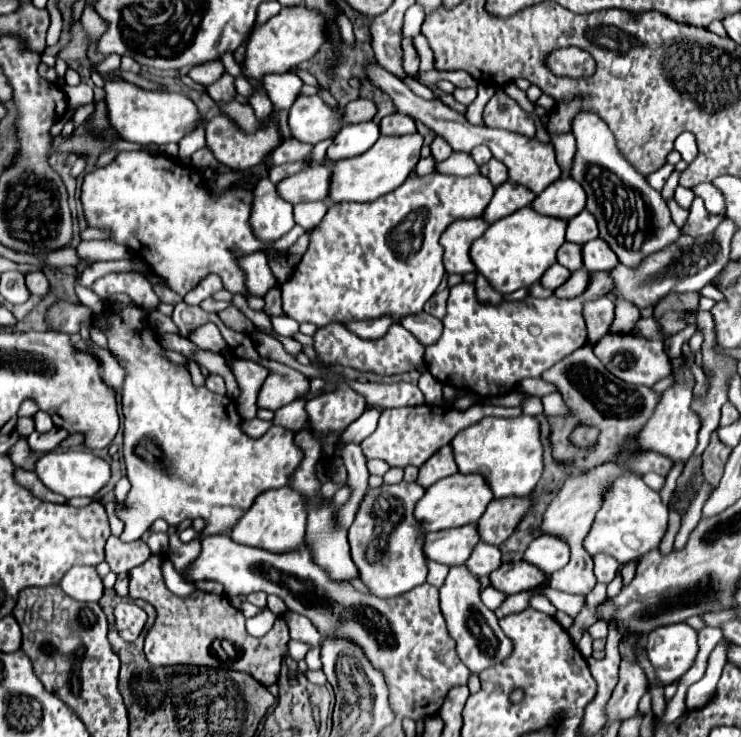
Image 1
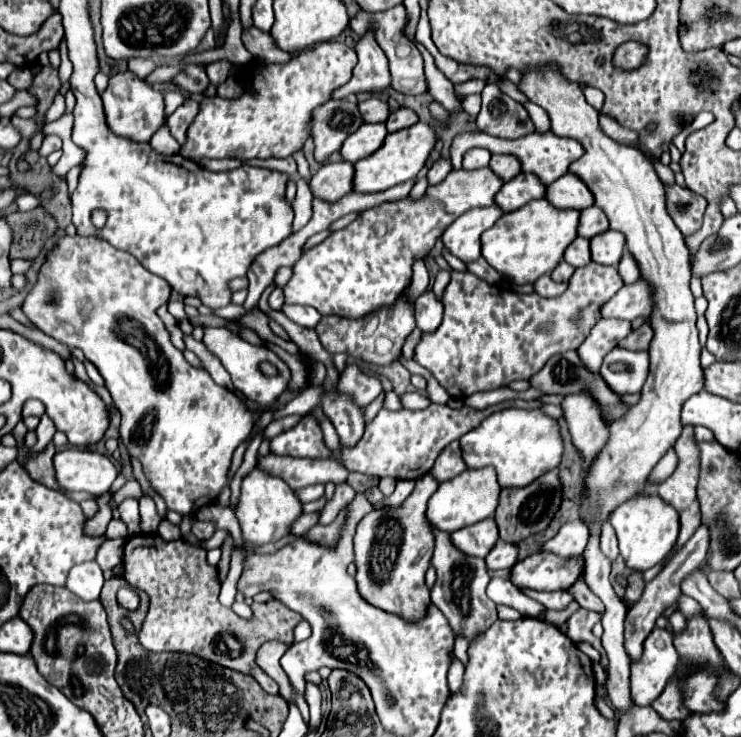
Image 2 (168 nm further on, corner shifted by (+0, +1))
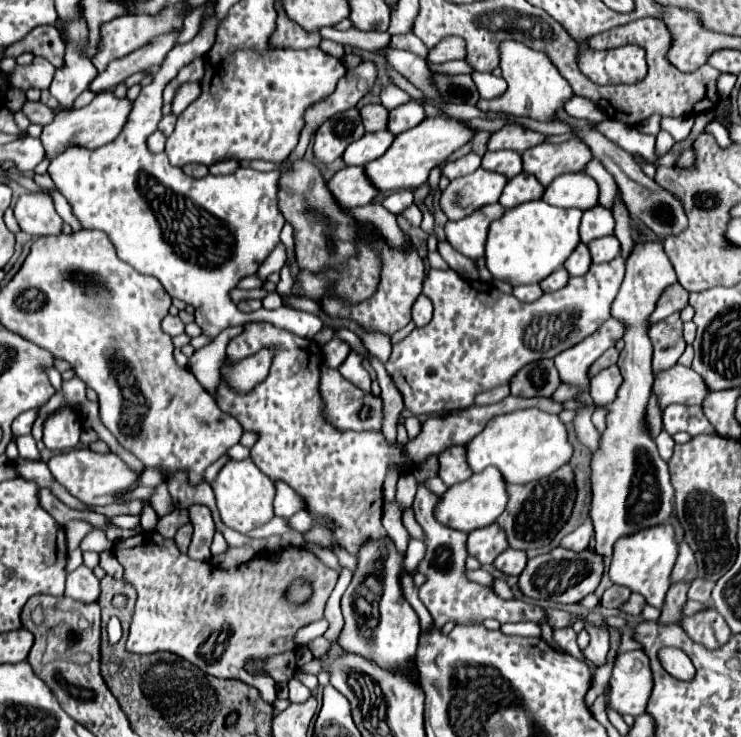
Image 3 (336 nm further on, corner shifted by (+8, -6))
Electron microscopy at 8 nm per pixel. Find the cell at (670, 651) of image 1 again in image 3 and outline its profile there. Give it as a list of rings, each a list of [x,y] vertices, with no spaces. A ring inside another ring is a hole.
[[[642,650],[618,654],[610,680],[608,706],[620,716],[630,714],[636,718],[644,714],[652,690],[650,660],[646,654]]]

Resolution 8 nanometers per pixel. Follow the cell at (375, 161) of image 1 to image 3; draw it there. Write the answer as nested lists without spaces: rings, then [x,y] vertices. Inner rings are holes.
[[[444,116],[424,118],[416,128],[398,134],[390,150],[366,166],[366,174],[380,192],[396,190],[396,188],[418,188],[428,180],[432,168],[442,166],[446,158],[458,148],[462,148],[464,144],[468,144],[472,136],[474,130],[462,120],[444,118]]]

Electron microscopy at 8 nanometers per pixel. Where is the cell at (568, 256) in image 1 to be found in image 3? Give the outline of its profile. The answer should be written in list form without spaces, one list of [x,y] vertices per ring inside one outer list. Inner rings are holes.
[[[580,244],[572,254],[570,258],[566,260],[564,268],[568,270],[570,276],[582,276],[586,274],[586,270],[590,268],[592,260],[590,260],[590,252],[588,252],[588,246],[586,244]]]

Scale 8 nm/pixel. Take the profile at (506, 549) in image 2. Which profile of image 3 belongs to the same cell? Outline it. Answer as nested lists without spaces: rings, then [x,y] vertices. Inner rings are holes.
[[[508,548],[508,550],[504,550],[504,552],[496,558],[494,566],[496,566],[500,572],[504,572],[506,576],[518,576],[518,574],[522,574],[522,570],[526,568],[526,562],[528,562],[526,552]]]

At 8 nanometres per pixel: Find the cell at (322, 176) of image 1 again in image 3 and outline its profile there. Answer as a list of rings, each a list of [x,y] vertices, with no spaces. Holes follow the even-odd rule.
[[[346,166],[336,172],[332,180],[328,180],[328,188],[344,208],[372,204],[380,194],[370,186],[370,178],[366,178],[366,170],[360,166]]]

